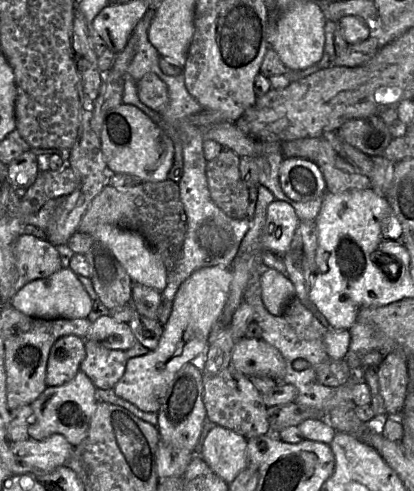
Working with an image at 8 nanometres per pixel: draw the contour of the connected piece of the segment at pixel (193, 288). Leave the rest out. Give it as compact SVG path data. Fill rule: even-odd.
M204 267L193 272L191 276L183 282L175 295L172 313L164 326L164 331L157 347L148 354L132 357L127 360L123 376L113 387L115 394L133 404L141 411L158 413L161 407L161 399L164 397L168 384L175 373L184 365L196 362L204 353L208 345L209 334L212 328L220 321L228 299L231 282L232 272L227 267Z

